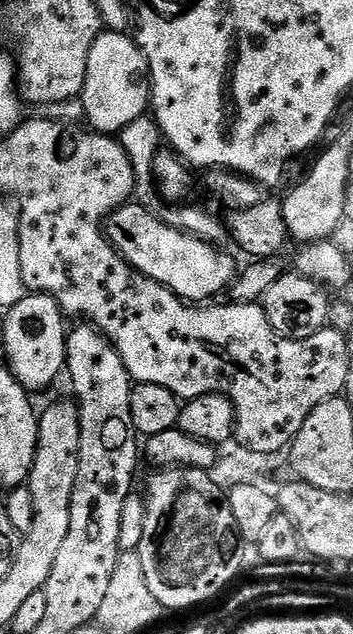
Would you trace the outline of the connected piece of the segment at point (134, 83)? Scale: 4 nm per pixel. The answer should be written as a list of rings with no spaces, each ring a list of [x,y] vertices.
[[[103,32],[99,34],[92,52],[88,52],[88,72],[80,103],[90,118],[141,118],[151,109],[150,65],[137,41],[129,33]]]

